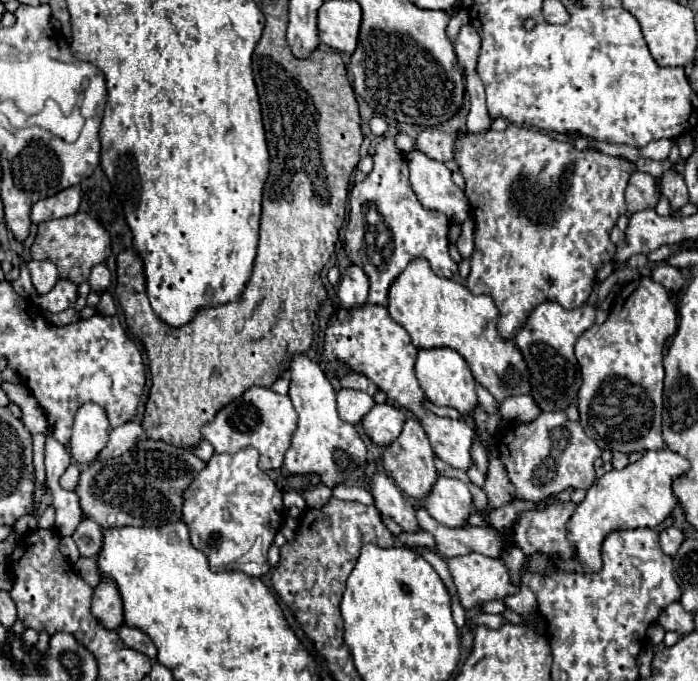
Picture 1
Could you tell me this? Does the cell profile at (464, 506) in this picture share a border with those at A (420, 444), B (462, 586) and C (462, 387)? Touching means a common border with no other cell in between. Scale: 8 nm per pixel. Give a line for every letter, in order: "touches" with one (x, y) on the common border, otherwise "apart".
A: touches (430, 487)
B: apart
C: apart

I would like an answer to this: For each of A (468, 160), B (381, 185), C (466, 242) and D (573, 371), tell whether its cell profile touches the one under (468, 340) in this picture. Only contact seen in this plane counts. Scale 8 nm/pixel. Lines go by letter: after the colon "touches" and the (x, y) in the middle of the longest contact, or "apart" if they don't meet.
A: touches (495, 307)
B: touches (405, 268)
C: apart
D: touches (525, 363)

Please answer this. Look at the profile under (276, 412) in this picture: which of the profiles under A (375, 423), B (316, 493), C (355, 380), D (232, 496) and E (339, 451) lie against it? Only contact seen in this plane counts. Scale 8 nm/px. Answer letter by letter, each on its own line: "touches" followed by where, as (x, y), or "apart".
A: apart
B: apart
C: apart
D: touches (242, 449)
E: touches (294, 431)

